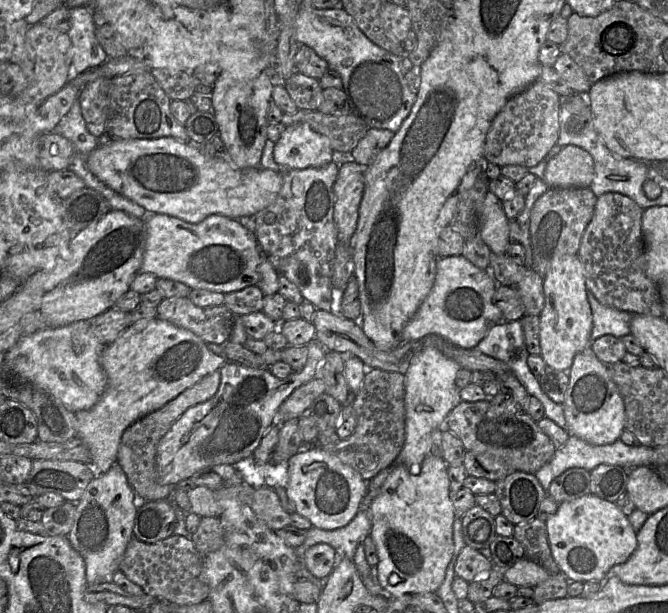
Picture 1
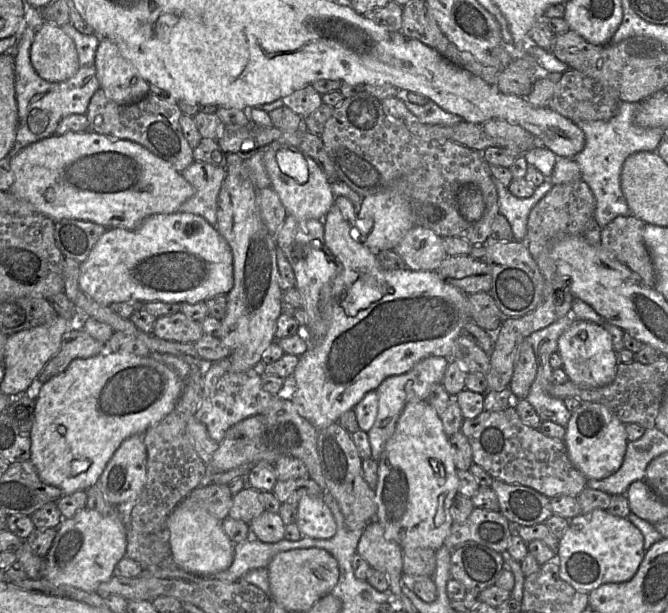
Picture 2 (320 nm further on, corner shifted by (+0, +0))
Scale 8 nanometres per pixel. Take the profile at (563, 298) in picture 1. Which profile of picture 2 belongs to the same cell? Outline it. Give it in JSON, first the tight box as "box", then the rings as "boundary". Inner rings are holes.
{"box":[557,319,618,388],"boundary":[[[575,319],[559,337],[557,353],[569,380],[582,387],[598,388],[613,382],[616,377],[618,356],[613,349],[611,335],[600,325]]]}

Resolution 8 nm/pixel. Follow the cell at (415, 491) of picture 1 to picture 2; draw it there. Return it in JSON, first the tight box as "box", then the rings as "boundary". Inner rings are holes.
{"box":[375,401,459,551],"boundary":[[[428,401],[406,404],[377,463],[375,520],[382,525],[385,538],[396,542],[402,550],[430,548],[437,551],[454,523],[450,508],[459,493],[459,478],[449,437],[440,416]]]}

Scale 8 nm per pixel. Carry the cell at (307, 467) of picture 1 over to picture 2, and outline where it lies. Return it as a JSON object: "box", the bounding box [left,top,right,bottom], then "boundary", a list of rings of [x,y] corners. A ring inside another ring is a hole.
{"box":[296,495,337,539],"boundary":[[[304,495],[297,504],[296,524],[303,537],[329,539],[337,531],[334,516],[323,498]]]}

